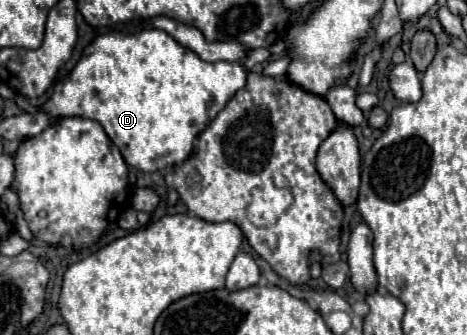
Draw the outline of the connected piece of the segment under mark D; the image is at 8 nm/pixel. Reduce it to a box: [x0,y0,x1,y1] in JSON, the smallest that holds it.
[35,29,247,173]

